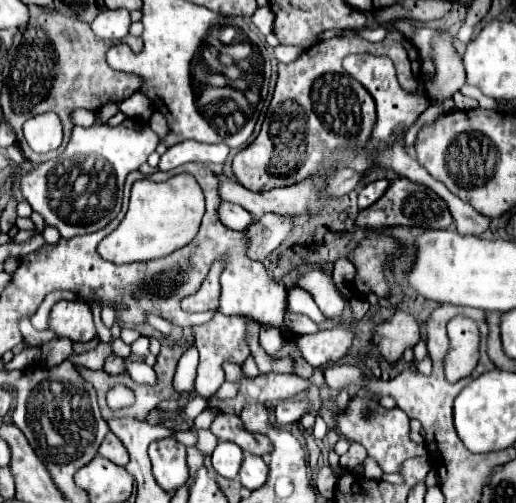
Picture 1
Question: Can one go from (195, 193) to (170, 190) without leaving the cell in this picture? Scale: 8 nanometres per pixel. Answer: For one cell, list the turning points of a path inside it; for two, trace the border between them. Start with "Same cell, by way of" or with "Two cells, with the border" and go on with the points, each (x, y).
Same cell, by way of (179, 199)

